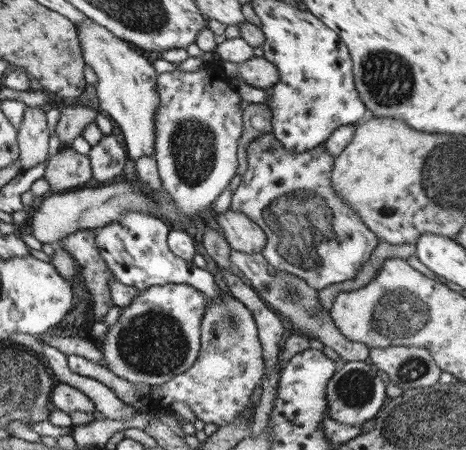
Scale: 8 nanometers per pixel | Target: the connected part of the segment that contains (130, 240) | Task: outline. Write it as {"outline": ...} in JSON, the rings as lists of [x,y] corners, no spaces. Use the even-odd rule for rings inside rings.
{"outline":[[[128,211],[125,215],[121,216],[119,220],[104,225],[103,227],[96,228],[97,232],[96,242],[99,246],[101,255],[106,261],[106,265],[113,272],[113,275],[121,283],[131,285],[137,290],[145,290],[152,285],[167,285],[168,283],[186,283],[192,285],[195,289],[209,300],[216,299],[222,290],[215,282],[213,275],[205,269],[197,267],[192,261],[184,260],[182,257],[175,255],[168,246],[168,233],[171,228],[165,225],[162,220],[139,213],[138,211]]]}

